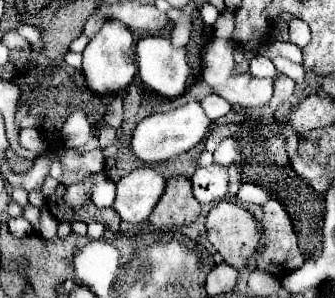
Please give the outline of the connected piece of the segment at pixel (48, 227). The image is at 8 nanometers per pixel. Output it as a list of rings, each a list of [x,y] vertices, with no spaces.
[[[40,210],[40,224],[38,224],[40,236],[54,238],[56,236],[56,228],[58,228],[58,220],[48,210]]]

